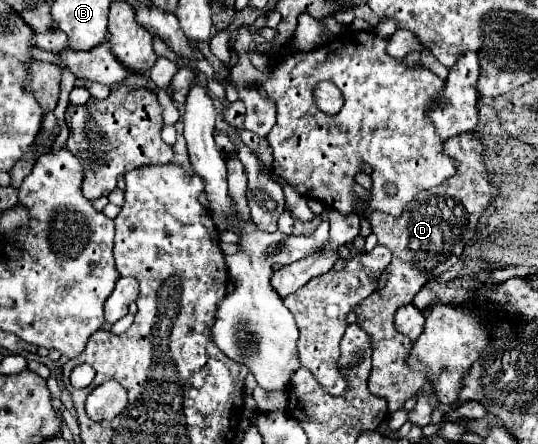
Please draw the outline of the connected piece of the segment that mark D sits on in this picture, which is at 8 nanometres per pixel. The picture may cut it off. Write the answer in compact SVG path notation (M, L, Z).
M463 132L447 140L447 152L457 156L457 176L439 184L437 188L425 190L413 198L413 204L405 208L401 218L385 216L381 212L369 212L369 222L379 244L393 252L389 276L379 292L373 292L357 308L357 322L365 326L373 346L373 368L369 374L369 390L383 396L389 402L389 410L403 408L405 400L415 396L429 380L425 372L409 366L413 340L395 328L395 310L413 300L425 282L437 278L441 272L451 268L459 258L467 242L473 240L477 222L485 208L499 196L499 184L493 182L493 174L485 166L485 142L477 132Z

